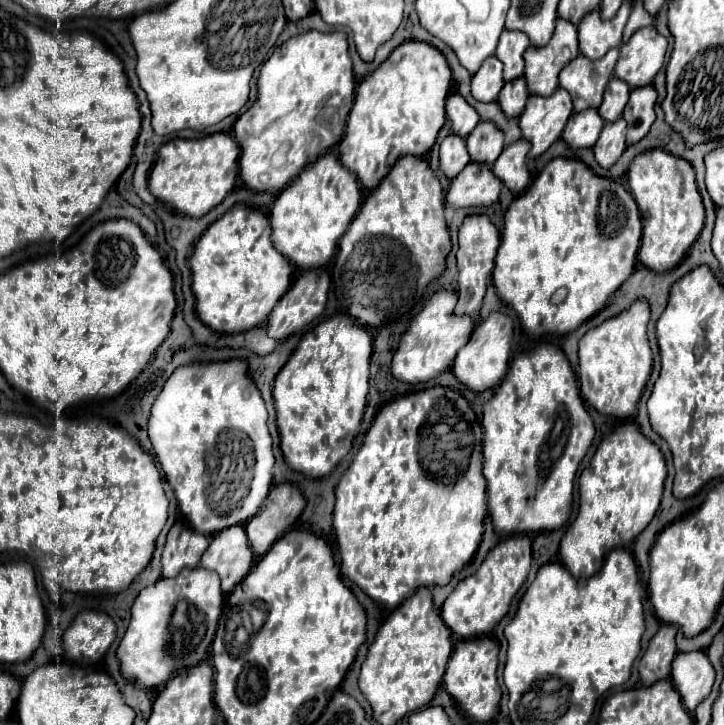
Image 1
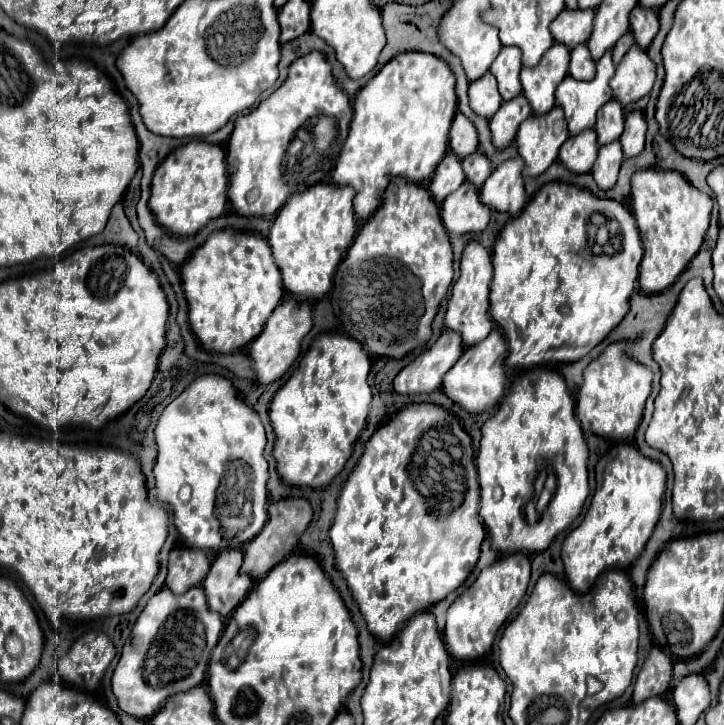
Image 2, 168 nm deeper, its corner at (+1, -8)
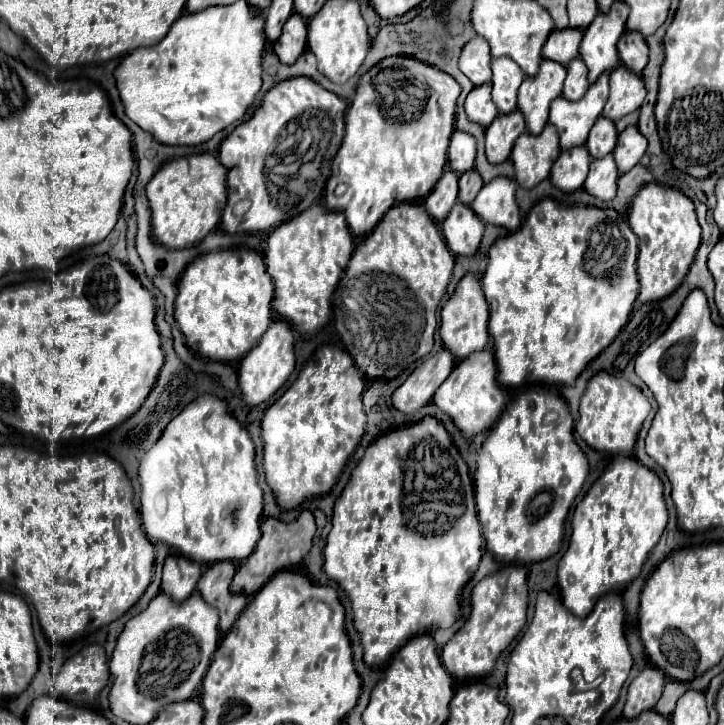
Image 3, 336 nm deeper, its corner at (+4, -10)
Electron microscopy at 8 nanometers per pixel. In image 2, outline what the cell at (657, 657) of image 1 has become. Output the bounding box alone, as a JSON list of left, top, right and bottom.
[632,647,672,703]

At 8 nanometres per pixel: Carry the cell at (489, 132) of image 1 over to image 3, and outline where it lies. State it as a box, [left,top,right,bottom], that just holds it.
[459,171,483,205]

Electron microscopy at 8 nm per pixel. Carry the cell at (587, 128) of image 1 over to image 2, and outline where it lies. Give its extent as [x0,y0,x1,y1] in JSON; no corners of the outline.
[560,129,598,173]

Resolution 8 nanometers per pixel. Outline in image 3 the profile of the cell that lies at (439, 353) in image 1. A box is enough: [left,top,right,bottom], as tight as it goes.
[393,349,455,415]

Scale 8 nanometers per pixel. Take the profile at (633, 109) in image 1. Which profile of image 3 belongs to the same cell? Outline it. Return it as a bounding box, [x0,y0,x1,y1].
[613,127,647,173]

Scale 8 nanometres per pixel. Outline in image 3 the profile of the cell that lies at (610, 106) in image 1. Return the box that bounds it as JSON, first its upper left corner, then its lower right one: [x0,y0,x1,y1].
[587,119,617,159]

